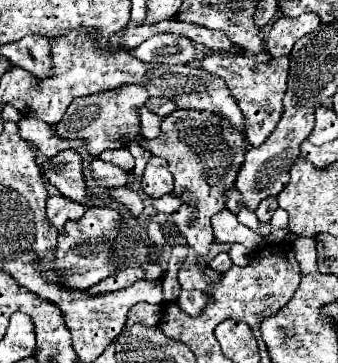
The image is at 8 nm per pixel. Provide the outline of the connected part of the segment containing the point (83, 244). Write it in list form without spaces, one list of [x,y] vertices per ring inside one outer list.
[[[90,207],[78,219],[78,223],[66,223],[64,229],[58,235],[58,247],[56,247],[56,263],[54,271],[44,273],[50,281],[64,283],[70,289],[90,289],[92,285],[100,283],[102,279],[110,277],[114,271],[122,269],[126,263],[130,263],[134,257],[116,259],[114,245],[118,243],[118,235],[122,231],[124,217],[118,209],[110,207]]]

